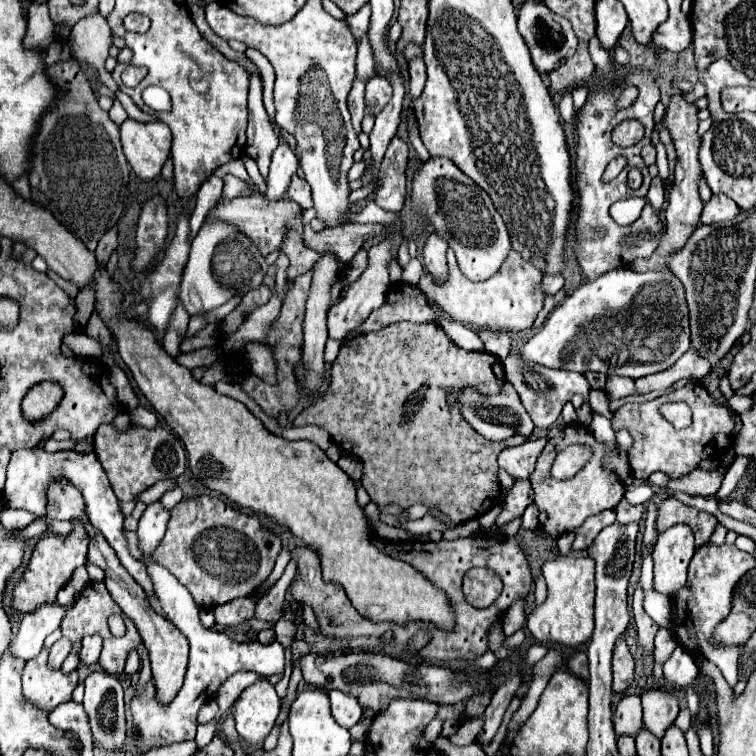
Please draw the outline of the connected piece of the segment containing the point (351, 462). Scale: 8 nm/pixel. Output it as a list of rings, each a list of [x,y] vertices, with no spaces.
[[[341,456],[338,460],[338,466],[356,482],[360,484],[360,478],[362,478],[362,464],[357,462],[351,456]]]

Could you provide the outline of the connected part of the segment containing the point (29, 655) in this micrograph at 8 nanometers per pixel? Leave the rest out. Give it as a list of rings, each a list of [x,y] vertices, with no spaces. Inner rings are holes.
[[[58,602],[46,604],[36,608],[34,612],[24,614],[20,622],[20,630],[16,638],[10,642],[10,650],[14,656],[20,656],[24,660],[32,660],[40,654],[44,638],[52,634],[56,628],[60,628],[68,608],[60,606]]]

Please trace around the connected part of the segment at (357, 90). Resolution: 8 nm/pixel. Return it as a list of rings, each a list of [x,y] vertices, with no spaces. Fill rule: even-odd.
[[[354,80],[354,86],[348,94],[348,108],[350,108],[350,114],[352,114],[352,126],[358,134],[362,132],[360,122],[364,118],[364,86],[366,86],[364,80]]]

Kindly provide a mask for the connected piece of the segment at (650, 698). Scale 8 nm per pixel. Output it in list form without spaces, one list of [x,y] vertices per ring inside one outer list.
[[[650,688],[642,694],[642,708],[644,708],[644,726],[656,734],[658,738],[664,736],[666,728],[674,724],[678,716],[678,698],[672,692]]]

